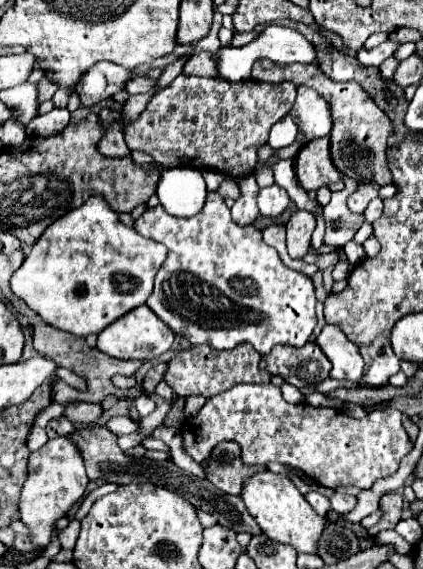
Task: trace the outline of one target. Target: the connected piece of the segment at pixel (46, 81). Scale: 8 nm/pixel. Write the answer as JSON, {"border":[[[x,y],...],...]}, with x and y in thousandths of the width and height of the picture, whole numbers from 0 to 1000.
{"border":[[[111,132],[97,135],[97,142],[92,142],[83,153],[87,153],[87,178],[92,178],[92,181],[116,178],[116,174],[130,167],[130,160],[135,160],[135,149],[130,149],[125,139],[116,139]]]}

